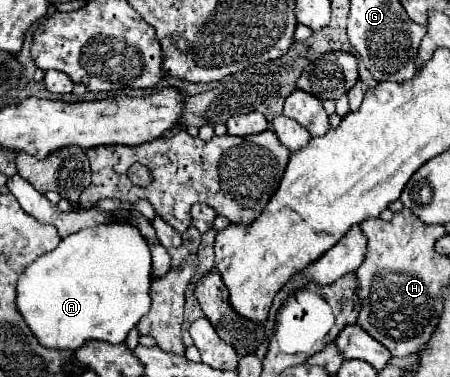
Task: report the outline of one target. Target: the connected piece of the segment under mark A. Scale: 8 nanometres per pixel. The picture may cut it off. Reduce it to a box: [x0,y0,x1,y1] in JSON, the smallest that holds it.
[17,223,151,351]

